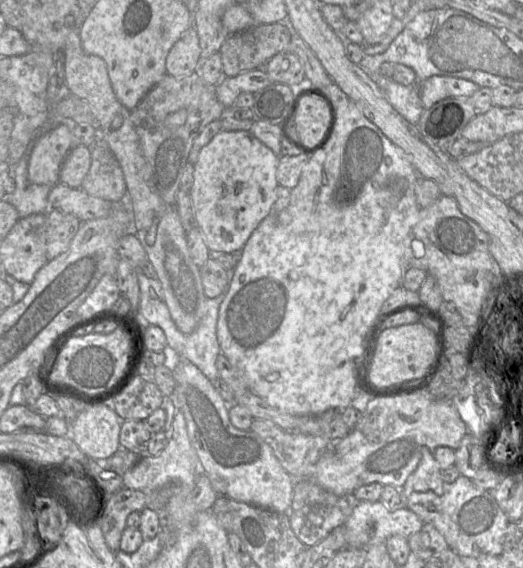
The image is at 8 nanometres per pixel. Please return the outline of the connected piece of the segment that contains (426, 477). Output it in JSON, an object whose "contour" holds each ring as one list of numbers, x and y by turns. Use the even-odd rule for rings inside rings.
{"contour":[[427,447,422,448,422,458,415,471,408,477,402,494,416,492,433,491,441,496,444,493,442,470,435,460,433,451]]}

